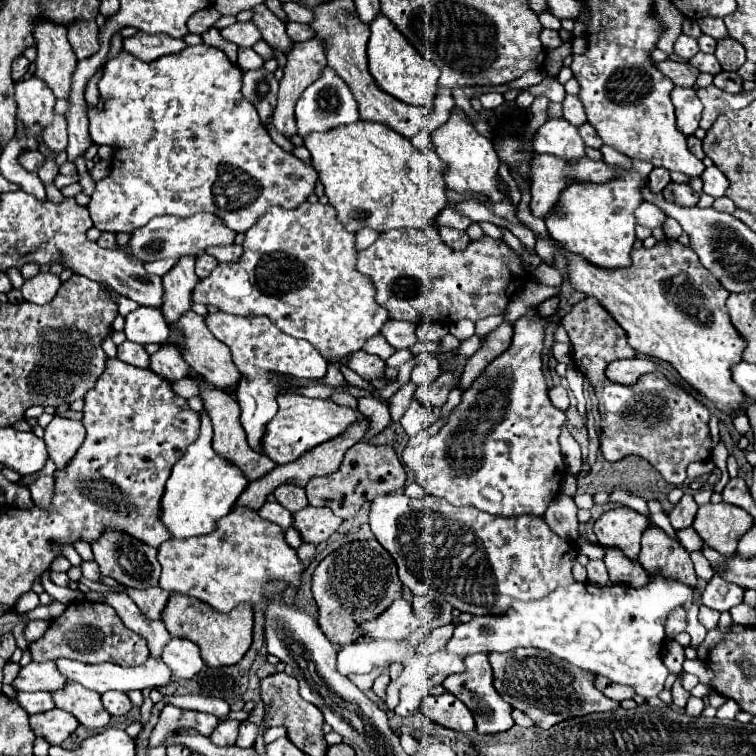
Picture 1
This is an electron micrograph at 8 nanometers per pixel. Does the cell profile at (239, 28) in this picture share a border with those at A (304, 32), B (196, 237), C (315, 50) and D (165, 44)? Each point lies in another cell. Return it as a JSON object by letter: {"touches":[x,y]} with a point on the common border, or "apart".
{"A":"apart","B":"apart","C":"apart","D":"apart"}

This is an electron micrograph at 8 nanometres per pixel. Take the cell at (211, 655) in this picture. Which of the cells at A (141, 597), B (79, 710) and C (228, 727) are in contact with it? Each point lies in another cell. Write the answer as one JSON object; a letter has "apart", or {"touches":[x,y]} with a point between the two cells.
{"A":{"touches":[165,605]},"B":"apart","C":"apart"}

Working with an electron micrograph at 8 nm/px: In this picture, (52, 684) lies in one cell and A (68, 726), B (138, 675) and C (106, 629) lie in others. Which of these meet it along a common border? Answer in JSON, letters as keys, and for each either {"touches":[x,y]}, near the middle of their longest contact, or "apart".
{"A":"apart","B":{"touches":[61,672]},"C":{"touches":[43,661]}}

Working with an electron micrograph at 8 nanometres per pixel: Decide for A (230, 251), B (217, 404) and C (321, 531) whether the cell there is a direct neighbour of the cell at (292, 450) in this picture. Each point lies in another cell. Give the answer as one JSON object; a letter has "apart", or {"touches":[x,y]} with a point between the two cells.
{"A":"apart","B":{"touches":[270,458]},"C":"apart"}

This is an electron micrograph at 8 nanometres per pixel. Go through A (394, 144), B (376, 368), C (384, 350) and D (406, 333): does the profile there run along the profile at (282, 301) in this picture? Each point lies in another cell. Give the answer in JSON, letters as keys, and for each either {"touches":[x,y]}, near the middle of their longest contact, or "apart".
{"A":{"touches":[338,219]},"B":{"touches":[354,352]},"C":{"touches":[368,339]},"D":{"touches":[382,326]}}

